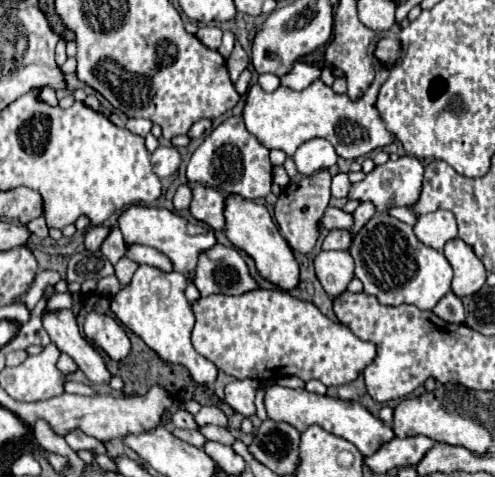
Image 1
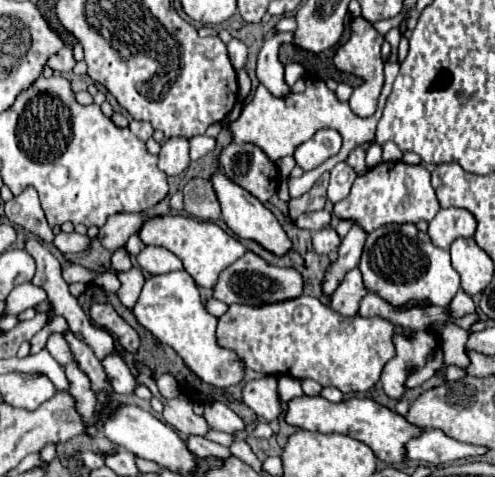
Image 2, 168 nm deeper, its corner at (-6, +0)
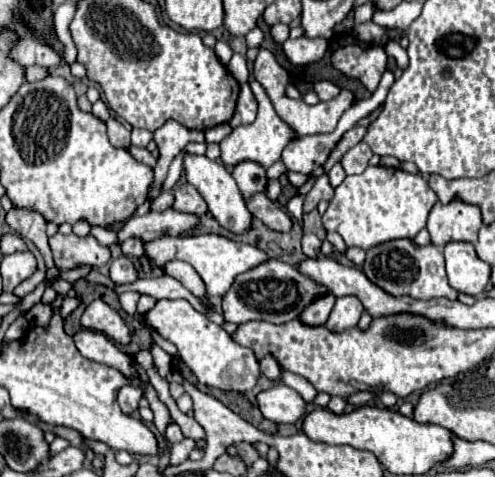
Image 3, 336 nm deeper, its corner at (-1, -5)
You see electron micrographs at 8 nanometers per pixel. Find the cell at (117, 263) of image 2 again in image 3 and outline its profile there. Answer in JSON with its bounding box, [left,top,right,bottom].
[111,255,137,283]

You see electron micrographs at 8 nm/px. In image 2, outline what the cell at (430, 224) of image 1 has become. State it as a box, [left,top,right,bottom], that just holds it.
[428,208,476,250]

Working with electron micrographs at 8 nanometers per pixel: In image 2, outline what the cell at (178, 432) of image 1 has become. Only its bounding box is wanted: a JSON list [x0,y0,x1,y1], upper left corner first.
[186,436,230,460]

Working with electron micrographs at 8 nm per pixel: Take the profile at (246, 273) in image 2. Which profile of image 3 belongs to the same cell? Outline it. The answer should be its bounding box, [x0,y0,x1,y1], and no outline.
[223,259,327,323]

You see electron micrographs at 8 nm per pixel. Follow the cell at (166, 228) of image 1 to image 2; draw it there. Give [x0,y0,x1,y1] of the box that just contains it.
[138,216,248,288]

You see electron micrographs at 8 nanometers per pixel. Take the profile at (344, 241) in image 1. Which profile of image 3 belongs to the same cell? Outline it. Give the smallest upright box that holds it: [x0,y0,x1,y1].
[301,233,321,257]

